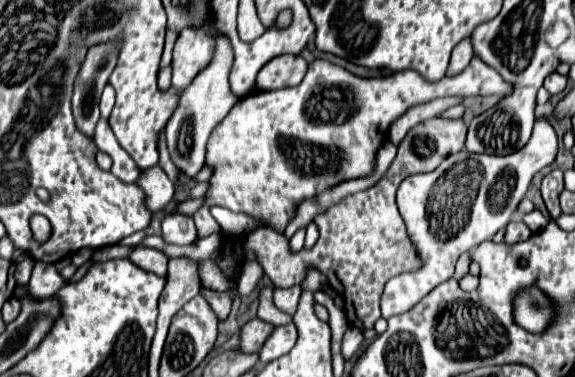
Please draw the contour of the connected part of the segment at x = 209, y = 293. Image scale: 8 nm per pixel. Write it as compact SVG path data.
M201 288L201 296L211 304L211 308L215 310L217 318L225 320L229 316L229 310L231 310L231 298L233 294L237 294L235 290L233 292L213 292L213 290L207 290L207 288Z

